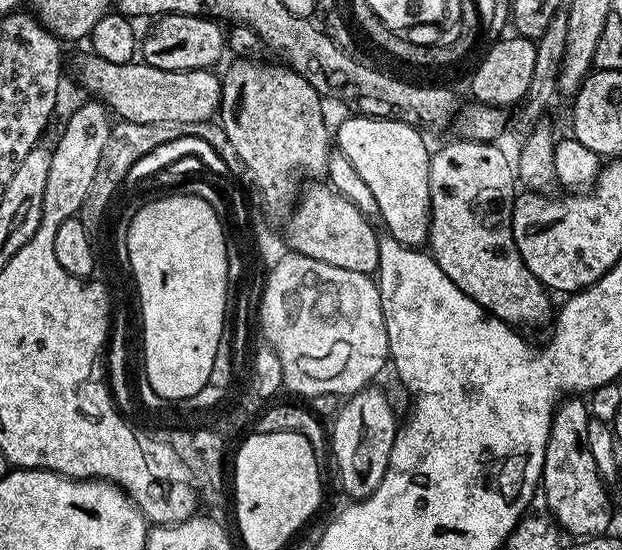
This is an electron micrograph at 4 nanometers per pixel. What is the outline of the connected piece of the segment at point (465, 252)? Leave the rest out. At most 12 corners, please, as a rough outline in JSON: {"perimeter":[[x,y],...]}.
{"perimeter":[[431,154],[432,258],[513,327],[549,324],[514,243],[513,162]]}

